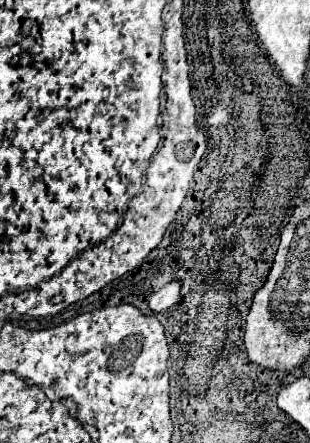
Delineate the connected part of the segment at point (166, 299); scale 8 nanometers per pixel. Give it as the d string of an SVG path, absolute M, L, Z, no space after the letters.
M173 280L173 282L165 284L163 288L159 288L149 298L149 310L151 312L163 312L163 310L171 308L179 300L179 288L181 288L181 284L177 280Z

